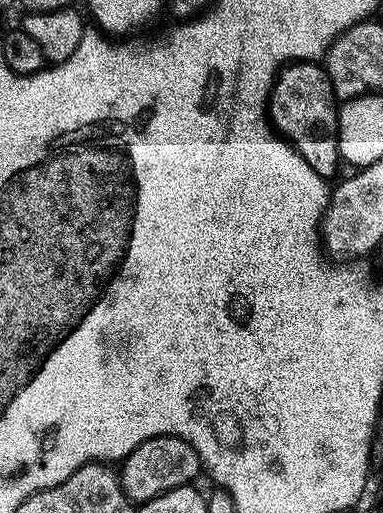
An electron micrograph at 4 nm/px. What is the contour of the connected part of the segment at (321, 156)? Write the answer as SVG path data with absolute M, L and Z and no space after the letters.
M294 62L284 65L269 92L267 115L277 135L292 144L307 166L315 170L315 174L332 178L337 167L342 167L341 151L337 145L339 104L334 97L329 75L320 63Z

